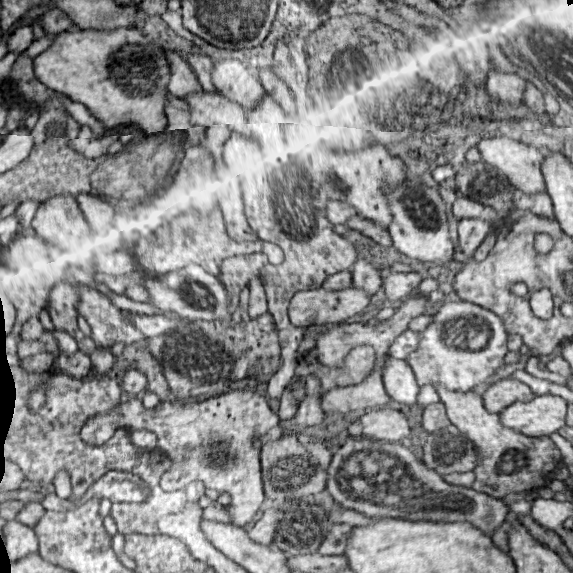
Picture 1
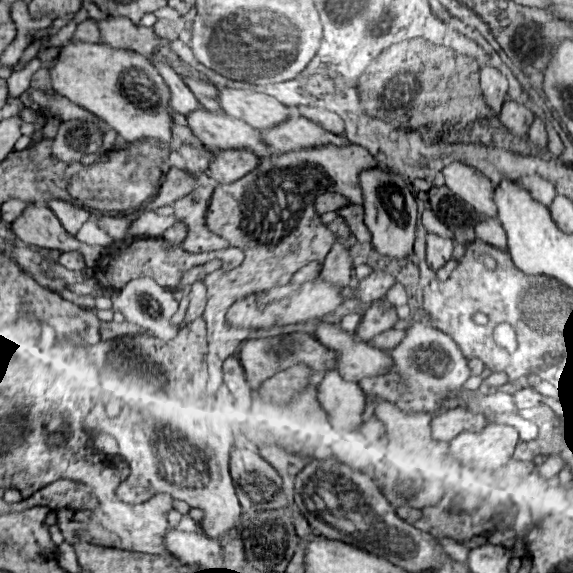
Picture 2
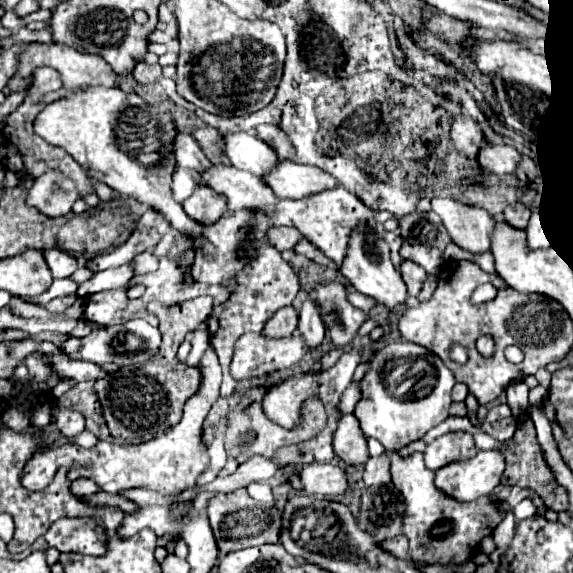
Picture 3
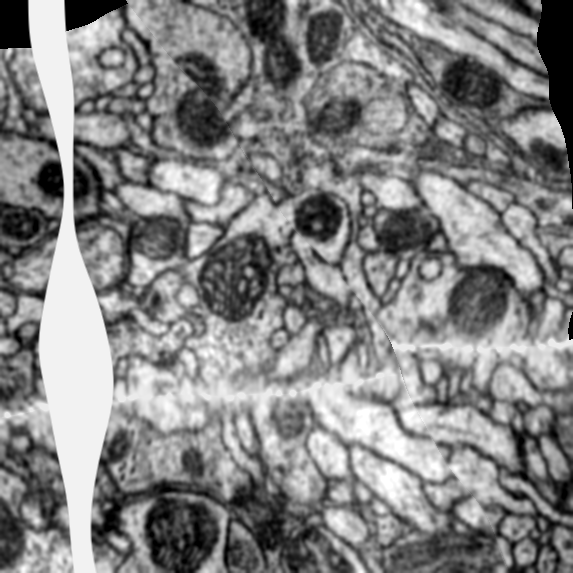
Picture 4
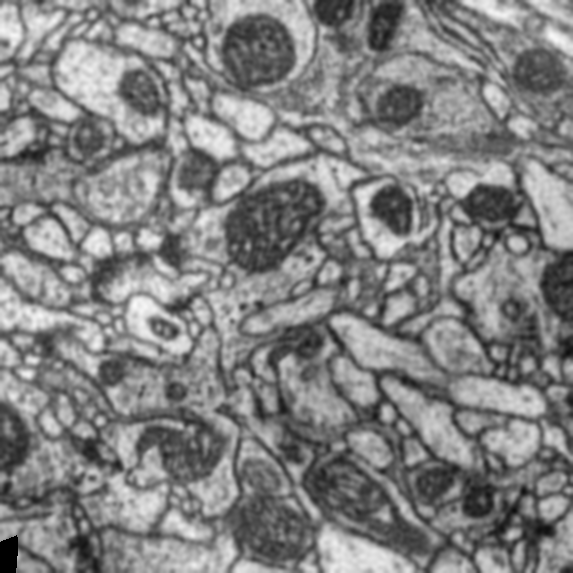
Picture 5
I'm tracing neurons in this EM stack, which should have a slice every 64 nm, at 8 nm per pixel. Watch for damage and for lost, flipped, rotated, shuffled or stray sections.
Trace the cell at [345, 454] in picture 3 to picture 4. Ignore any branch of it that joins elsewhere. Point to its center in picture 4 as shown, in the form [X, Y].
[333, 459]

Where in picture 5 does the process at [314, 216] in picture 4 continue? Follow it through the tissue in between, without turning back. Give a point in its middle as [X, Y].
[388, 209]

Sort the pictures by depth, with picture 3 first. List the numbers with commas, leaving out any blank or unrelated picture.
3, 1, 2, 5, 4

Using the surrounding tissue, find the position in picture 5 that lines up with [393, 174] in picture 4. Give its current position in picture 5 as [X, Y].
[463, 163]

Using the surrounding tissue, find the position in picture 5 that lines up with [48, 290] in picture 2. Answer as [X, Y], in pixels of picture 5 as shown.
[43, 300]

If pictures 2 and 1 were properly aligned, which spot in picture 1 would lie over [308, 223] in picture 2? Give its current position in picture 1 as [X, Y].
[331, 232]

